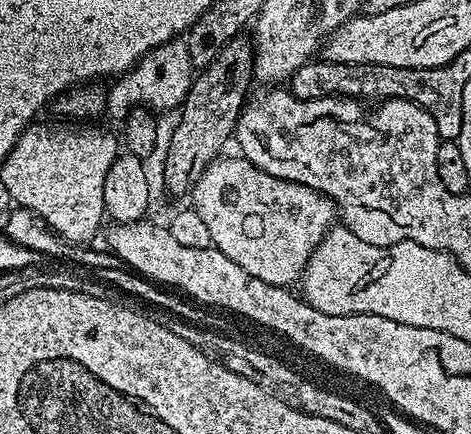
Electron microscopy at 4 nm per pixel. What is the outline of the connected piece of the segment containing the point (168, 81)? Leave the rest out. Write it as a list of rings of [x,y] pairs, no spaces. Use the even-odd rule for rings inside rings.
[[[178,37],[145,54],[132,71],[120,76],[107,91],[108,118],[124,121],[134,107],[148,108],[154,113],[180,108],[195,78],[195,64],[189,57],[189,44]]]

